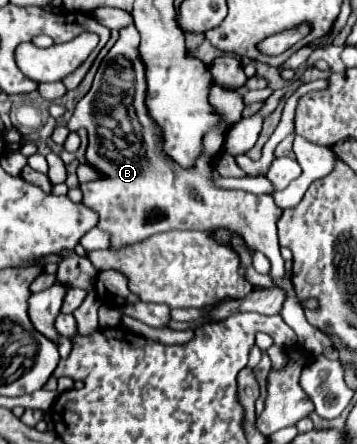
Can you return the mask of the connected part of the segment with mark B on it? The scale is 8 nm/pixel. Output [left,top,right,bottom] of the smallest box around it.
[68,23,332,355]

